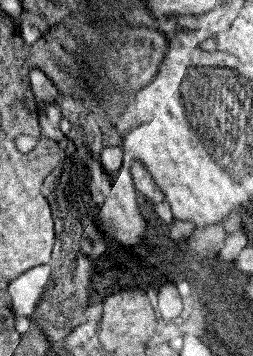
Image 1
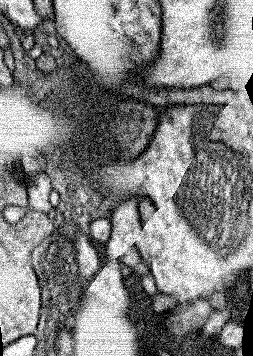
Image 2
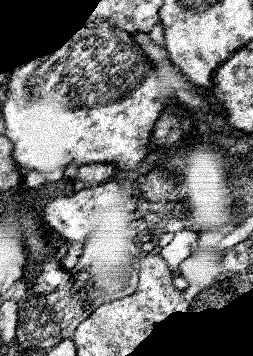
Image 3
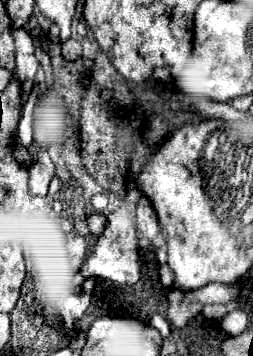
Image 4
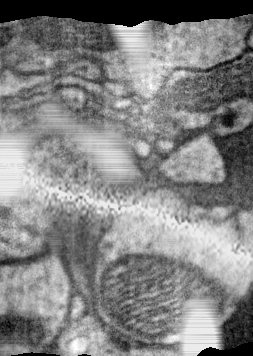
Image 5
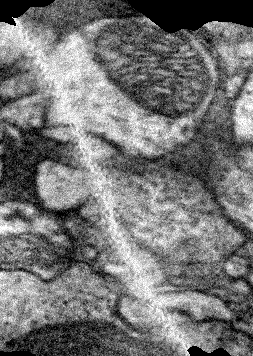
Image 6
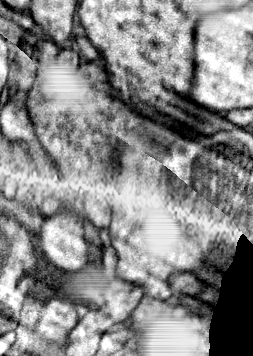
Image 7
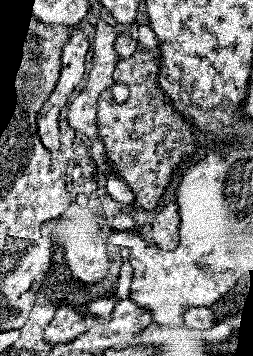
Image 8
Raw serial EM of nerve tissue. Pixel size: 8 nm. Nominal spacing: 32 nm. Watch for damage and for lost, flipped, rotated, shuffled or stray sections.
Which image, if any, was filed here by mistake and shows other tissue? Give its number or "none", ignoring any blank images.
none

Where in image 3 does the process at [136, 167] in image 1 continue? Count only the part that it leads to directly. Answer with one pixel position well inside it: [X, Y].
[95, 174]

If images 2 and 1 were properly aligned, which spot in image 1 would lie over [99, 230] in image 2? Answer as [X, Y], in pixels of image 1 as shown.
[111, 157]

